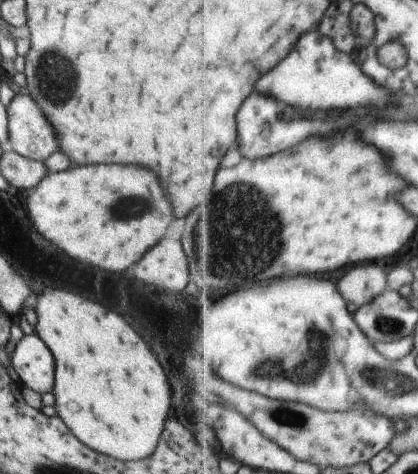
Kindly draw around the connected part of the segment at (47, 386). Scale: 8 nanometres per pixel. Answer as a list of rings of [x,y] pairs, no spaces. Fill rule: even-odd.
[[[36,332],[24,335],[11,352],[10,360],[22,386],[28,386],[41,395],[52,393],[55,383],[54,358]]]

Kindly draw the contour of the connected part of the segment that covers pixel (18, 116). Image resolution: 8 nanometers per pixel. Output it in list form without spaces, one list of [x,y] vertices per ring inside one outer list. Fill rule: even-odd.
[[[28,92],[15,95],[7,108],[8,145],[30,160],[46,160],[60,150],[60,138]]]

